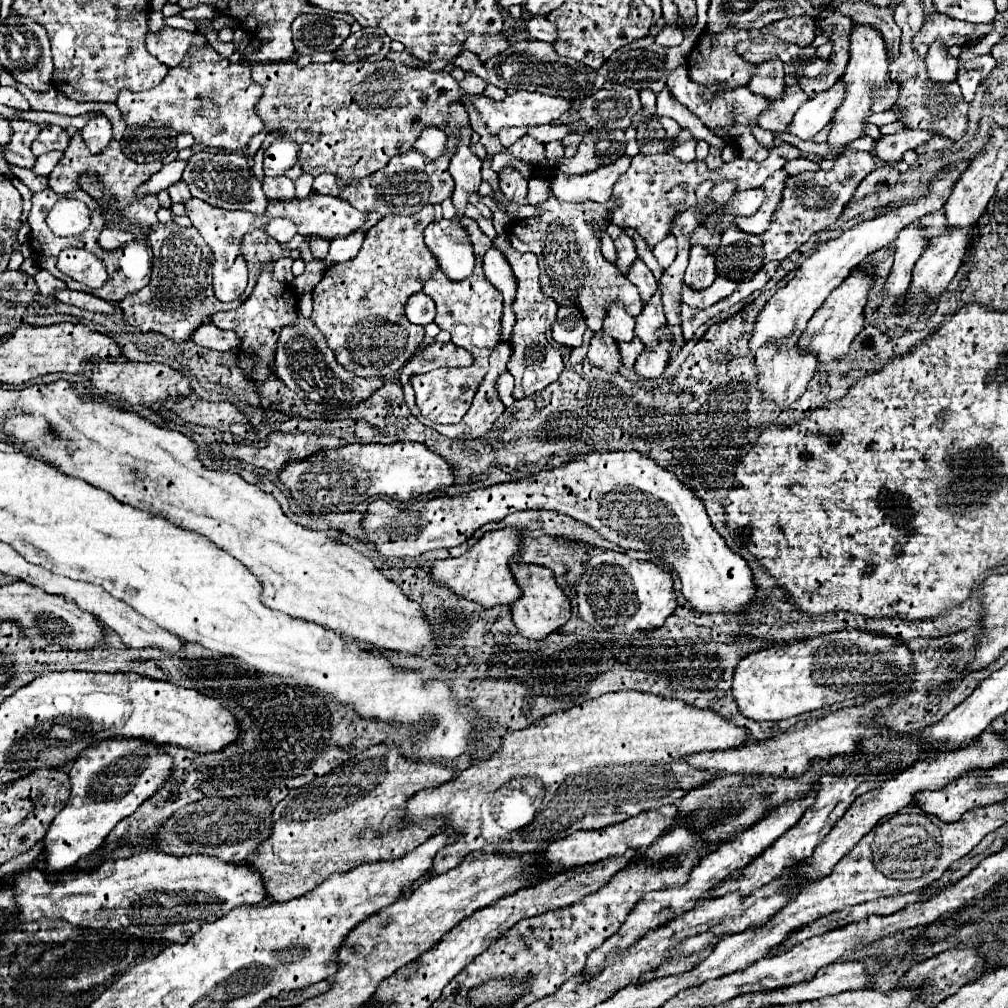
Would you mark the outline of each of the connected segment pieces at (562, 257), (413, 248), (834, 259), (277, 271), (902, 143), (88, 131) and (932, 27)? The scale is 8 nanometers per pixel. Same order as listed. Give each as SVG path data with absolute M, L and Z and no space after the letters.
M550 187L550 197L538 205L538 217L530 217L530 219L522 219L520 221L520 227L518 227L518 221L514 221L510 225L510 231L508 231L508 237L510 237L510 243L516 251L532 251L536 253L538 257L538 263L540 263L540 285L542 285L542 291L546 295L550 295L556 303L564 305L568 303L568 297L572 299L572 291L576 293L576 301L580 305L580 309L584 311L584 317L588 319L588 327L598 333L602 329L602 323L604 323L604 315L606 315L606 309L610 303L624 303L626 305L626 311L632 315L632 317L638 317L642 313L642 299L638 295L638 289L636 285L632 285L622 273L620 269L606 261L602 251L600 251L600 237L596 235L596 227L606 227L612 219L612 207L616 207L614 199L610 199L608 203L600 205L600 203L570 203L560 201L552 195Z
M428 205L420 213L400 217L400 215L388 215L382 217L372 231L366 233L360 253L346 263L338 263L326 269L322 281L314 287L314 311L312 321L320 329L320 333L326 337L328 347L334 351L336 361L348 369L350 373L358 377L386 377L396 373L400 367L406 365L406 361L416 353L424 339L424 327L414 325L404 315L404 303L410 295L420 293L426 279L432 277L434 269L438 267L434 255L424 245L422 231L428 223L434 221L434 207Z
M958 163L956 167L950 167L946 169L936 181L932 181L932 189L926 197L918 199L918 201L912 201L904 207L898 207L886 215L880 215L876 219L870 219L870 221L864 221L852 229L848 229L844 235L840 235L838 239L832 239L832 241L826 241L822 243L796 271L796 275L784 285L780 287L772 299L764 305L764 309L756 315L756 323L754 323L754 331L752 331L752 337L750 337L750 353L756 355L756 351L766 345L766 343L776 343L776 345L784 345L784 347L794 347L806 327L806 323L810 321L810 317L814 315L814 311L820 309L820 305L826 301L826 297L832 293L832 289L836 289L848 275L850 271L872 251L876 249L882 249L886 245L890 245L898 233L910 225L912 221L916 221L918 217L926 215L926 213L934 213L938 209L944 207L954 183L958 181L960 173L966 169L966 163Z
M284 257L284 259L278 259L278 261L274 263L272 275L274 275L276 279L280 279L282 283L290 283L290 281L294 279L294 275L292 275L290 267L292 267L292 259L288 259L288 257Z
M902 131L894 135L884 135L882 139L876 141L874 153L880 157L880 161L888 163L900 161L908 149L916 149L918 145L924 145L932 137L936 137L936 133L930 131Z
M96 113L80 133L90 153L102 153L112 141L112 125L102 113Z
M934 13L914 35L912 45L914 47L918 47L920 43L930 45L934 41L940 41L944 45L966 45L970 41L976 41L988 35L992 29L994 25L974 25L974 23L964 23L964 21Z

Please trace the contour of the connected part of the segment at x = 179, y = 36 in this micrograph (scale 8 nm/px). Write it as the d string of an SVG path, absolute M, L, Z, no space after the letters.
M164 27L160 33L148 33L146 39L148 51L168 67L178 67L192 47L204 45L208 45L208 39L202 33L188 33L172 27Z

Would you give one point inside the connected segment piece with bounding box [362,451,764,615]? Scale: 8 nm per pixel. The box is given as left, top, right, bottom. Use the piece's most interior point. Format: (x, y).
(626, 497)

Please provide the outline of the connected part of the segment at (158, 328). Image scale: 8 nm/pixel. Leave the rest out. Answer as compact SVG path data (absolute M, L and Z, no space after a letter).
M160 223L160 227L156 227L156 231L152 231L152 235L148 237L148 243L154 251L150 283L116 303L130 327L140 329L142 333L160 333L174 343L182 343L202 325L204 319L212 317L218 311L238 307L238 301L222 303L216 297L204 297L204 291L210 289L212 283L212 253L194 227Z

